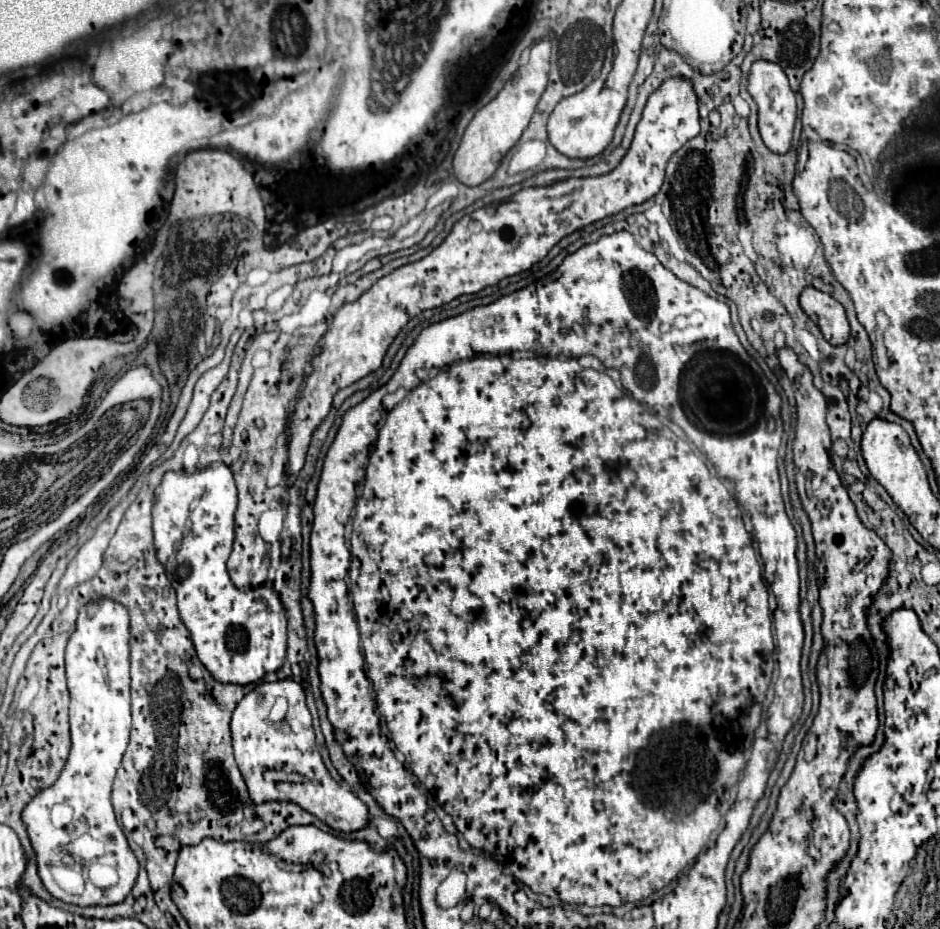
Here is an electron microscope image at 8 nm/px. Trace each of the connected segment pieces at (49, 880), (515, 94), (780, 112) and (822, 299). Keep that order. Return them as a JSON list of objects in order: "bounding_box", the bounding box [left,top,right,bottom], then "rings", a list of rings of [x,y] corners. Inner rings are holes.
[{"bounding_box":[23,600,139,906],"rings":[[[99,600],[85,606],[79,614],[77,630],[69,638],[65,666],[71,692],[71,754],[59,780],[41,790],[23,808],[23,824],[37,854],[39,878],[51,896],[77,906],[121,904],[135,886],[139,870],[139,862],[129,848],[111,806],[111,786],[129,744],[131,728],[127,610],[111,600]],[[79,838],[97,838],[103,842],[105,856],[109,856],[109,862],[119,874],[119,882],[113,888],[101,890],[87,882],[83,894],[69,894],[53,880],[53,866],[63,866],[63,858],[69,856],[65,846],[77,842]]]},{"bounding_box":[453,40,551,186],"rings":[[[541,40],[541,42],[533,44],[529,62],[525,66],[521,66],[511,76],[511,80],[507,80],[507,84],[497,94],[497,98],[493,98],[493,102],[489,102],[485,108],[481,108],[473,116],[471,124],[467,126],[467,130],[463,134],[461,146],[453,158],[453,172],[455,172],[459,182],[463,182],[467,186],[477,186],[477,184],[485,182],[497,170],[501,158],[517,144],[523,130],[529,126],[531,114],[533,114],[533,110],[535,110],[535,106],[537,106],[545,86],[547,86],[549,50],[551,50],[549,40]],[[491,114],[493,114],[493,118],[491,118]]]},{"bounding_box":[747,62,791,154],"rings":[[[755,62],[751,66],[749,74],[749,84],[747,84],[749,94],[753,96],[757,104],[757,114],[759,114],[759,132],[765,142],[765,146],[775,152],[775,154],[785,154],[791,148],[791,90],[789,82],[785,78],[785,72],[781,70],[779,64],[773,62]]]},{"bounding_box":[801,286,851,346],"rings":[[[809,286],[801,294],[801,308],[811,320],[815,320],[815,324],[819,326],[829,344],[841,346],[849,340],[851,336],[849,320],[845,316],[843,306],[835,298]]]}]

